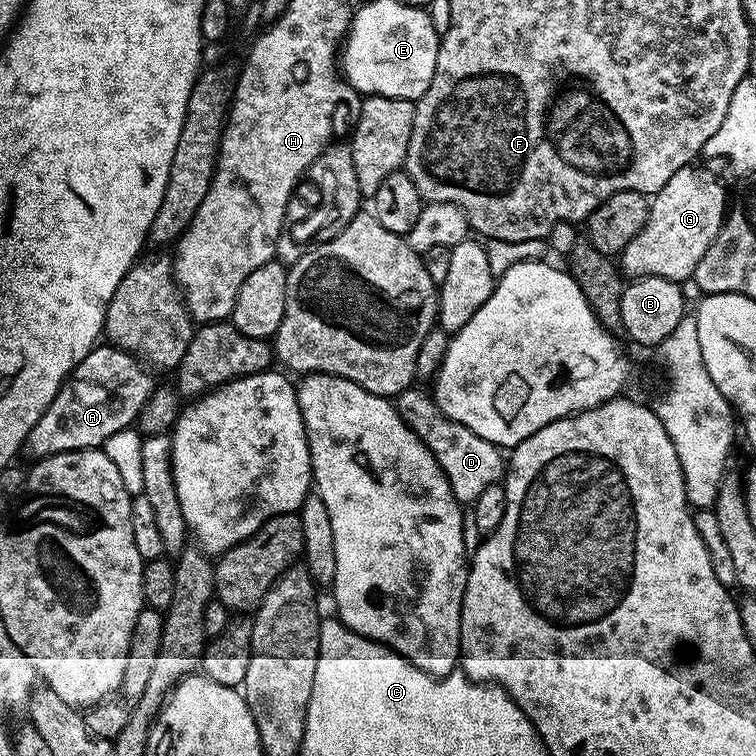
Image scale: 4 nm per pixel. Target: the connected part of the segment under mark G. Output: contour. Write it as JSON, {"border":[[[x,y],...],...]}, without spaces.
{"border":[[[696,167],[678,170],[678,174],[651,197],[646,226],[618,256],[625,277],[657,276],[677,282],[695,277],[698,262],[702,262],[706,250],[716,241],[730,204],[729,193],[724,193],[723,186]]]}

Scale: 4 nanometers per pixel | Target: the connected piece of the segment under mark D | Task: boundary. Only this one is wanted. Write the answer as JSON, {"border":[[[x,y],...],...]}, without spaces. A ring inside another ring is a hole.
{"border":[[[413,386],[402,390],[394,397],[394,403],[402,422],[430,450],[444,477],[450,482],[452,492],[460,501],[461,505],[471,505],[472,501],[486,490],[486,486],[499,484],[506,476],[506,456],[496,445],[486,442],[486,438],[478,438],[474,430],[454,422],[436,404],[431,395],[419,392],[419,387]]]}

